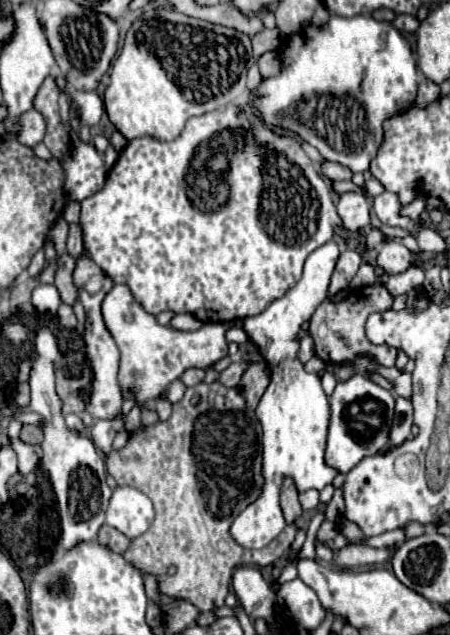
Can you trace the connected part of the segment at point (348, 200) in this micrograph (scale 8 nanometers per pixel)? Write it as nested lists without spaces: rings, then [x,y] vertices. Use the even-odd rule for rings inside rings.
[[[341,193],[337,213],[349,231],[359,231],[369,225],[369,205],[361,193]]]

